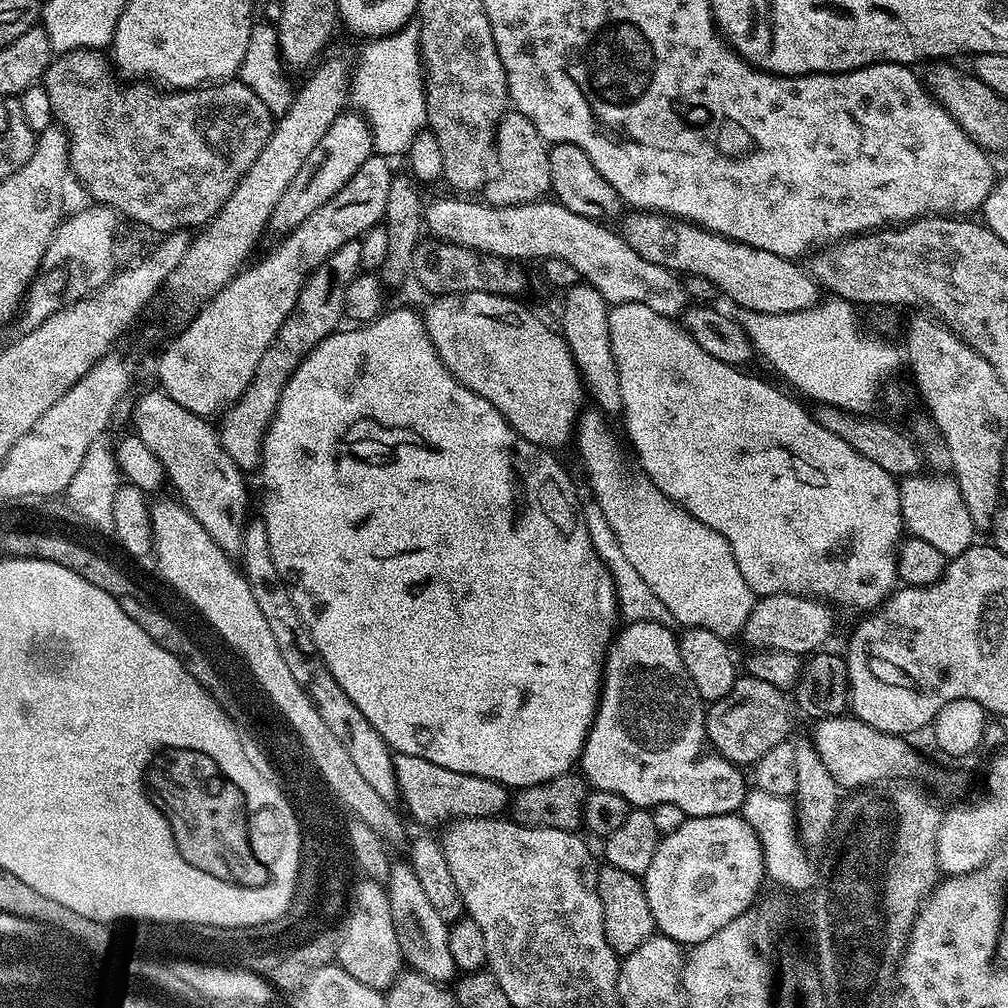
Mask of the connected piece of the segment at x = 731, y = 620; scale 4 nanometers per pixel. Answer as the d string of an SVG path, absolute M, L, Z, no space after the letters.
M596 410L581 411L576 422L575 443L580 443L580 456L592 475L592 488L595 499L602 506L610 527L621 543L626 559L638 570L639 577L654 590L659 601L670 610L677 625L684 628L701 628L725 638L739 637L744 623L750 618L750 612L757 602L756 593L746 586L746 578L742 578L742 570L738 570L738 562L734 562L734 554L730 550L730 542L718 530L710 530L698 518L694 518L674 503L662 490L658 490L652 481L643 475L627 476L624 464L620 461L620 448L616 445L616 436L603 424L601 413Z

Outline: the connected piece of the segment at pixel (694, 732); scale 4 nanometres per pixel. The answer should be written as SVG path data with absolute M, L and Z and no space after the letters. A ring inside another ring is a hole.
M634 621L625 623L617 631L604 660L600 702L580 752L578 768L595 791L622 794L636 810L650 810L662 802L671 802L688 816L731 816L744 806L746 787L740 773L743 771L722 758L708 741L706 704L698 690L694 690L686 666L682 666L677 633L658 622ZM652 692L660 692L660 701L652 700Z

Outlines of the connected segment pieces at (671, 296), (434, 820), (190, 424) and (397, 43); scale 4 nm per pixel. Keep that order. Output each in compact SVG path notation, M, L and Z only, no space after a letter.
M452 198L456 200L436 200L424 210L424 228L429 237L443 240L446 244L457 244L470 248L474 252L482 252L485 256L500 256L504 260L525 262L524 260L561 260L570 262L574 270L578 270L581 281L594 286L603 294L609 305L615 306L626 302L638 302L642 306L650 306L658 314L676 318L689 307L690 297L685 281L677 273L668 268L658 266L654 262L646 262L638 250L634 250L619 231L611 232L607 223L590 218L582 218L582 214L574 214L574 210L566 210L555 199L543 198L536 203L520 204L505 207L492 207L487 202L471 204L468 198Z
M395 753L394 774L398 778L398 796L408 807L408 812L420 824L443 825L449 818L496 818L509 807L510 792L503 784L490 778L478 778L474 774L462 774L458 770L446 770L446 766L434 766L426 758Z
M158 388L137 400L132 422L135 435L158 458L165 477L180 494L178 496L183 506L200 522L214 542L222 546L224 552L239 554L244 527L250 516L247 479L222 447L215 425L209 419L178 405Z
M399 28L389 36L373 39L360 52L350 72L350 100L355 111L372 127L379 155L403 157L419 132L425 131L428 115L424 97L424 74L420 63L420 29Z

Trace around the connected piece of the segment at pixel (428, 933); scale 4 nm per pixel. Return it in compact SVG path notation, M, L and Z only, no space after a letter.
M389 863L386 891L390 902L390 918L394 922L394 934L398 934L398 946L404 955L405 965L436 984L447 985L455 981L458 973L454 966L454 957L450 955L449 921L444 920L442 914L434 910L430 898L426 898L426 890L422 890L422 882L418 882L418 874L414 874L411 863Z

